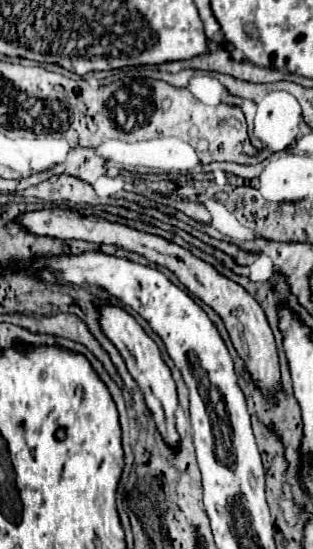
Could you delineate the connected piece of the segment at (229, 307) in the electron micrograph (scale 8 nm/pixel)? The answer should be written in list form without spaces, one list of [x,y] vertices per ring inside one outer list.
[[[47,208],[41,212],[21,214],[19,224],[37,236],[53,236],[53,238],[61,238],[61,240],[77,238],[77,240],[97,242],[97,244],[115,244],[115,246],[121,246],[125,250],[145,256],[149,262],[169,268],[193,296],[201,298],[207,306],[211,306],[221,316],[237,354],[243,358],[245,368],[251,374],[251,380],[255,382],[255,386],[261,390],[261,394],[265,398],[273,400],[281,392],[281,372],[279,372],[277,348],[275,348],[273,332],[267,324],[267,318],[265,318],[261,306],[239,284],[217,274],[217,270],[213,266],[195,258],[185,248],[181,248],[173,242],[167,242],[159,236],[153,236],[153,234],[145,234],[145,232],[139,232],[139,230],[133,230],[133,228],[127,228],[121,224],[113,224],[113,222],[107,222],[97,216],[81,216],[75,210],[63,210],[63,208]]]

